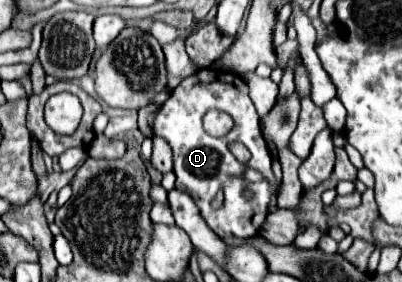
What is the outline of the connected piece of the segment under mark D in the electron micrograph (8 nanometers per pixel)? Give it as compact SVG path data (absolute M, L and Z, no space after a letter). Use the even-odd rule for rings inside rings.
M198 69L194 75L186 77L172 93L170 97L166 99L166 103L160 107L158 115L154 117L154 135L162 137L168 141L168 145L172 147L172 153L174 153L174 173L176 173L176 189L188 193L194 203L198 205L204 221L208 223L208 227L222 239L226 237L242 237L242 239L248 239L248 237L254 237L258 233L258 229L262 227L264 219L266 219L266 213L268 213L268 201L270 201L270 181L272 181L272 155L268 153L268 145L264 141L264 135L262 135L262 129L260 129L260 117L256 113L256 107L248 95L248 85L246 81L240 77L240 75L232 75L232 73L226 73L226 71L214 71L214 69ZM208 109L220 109L220 111L226 111L232 119L234 119L234 127L230 129L228 135L222 135L222 137L212 137L208 133L204 133L202 129L202 115L208 111ZM234 141L240 141L248 147L248 151L252 153L250 161L248 163L240 163L228 149L230 143ZM244 167L254 167L258 169L262 175L264 175L264 181L262 183L248 183L242 179L242 171ZM222 191L224 193L224 203L220 207L212 207L212 201L216 197L216 193ZM244 191L250 191L252 197L246 197Z

